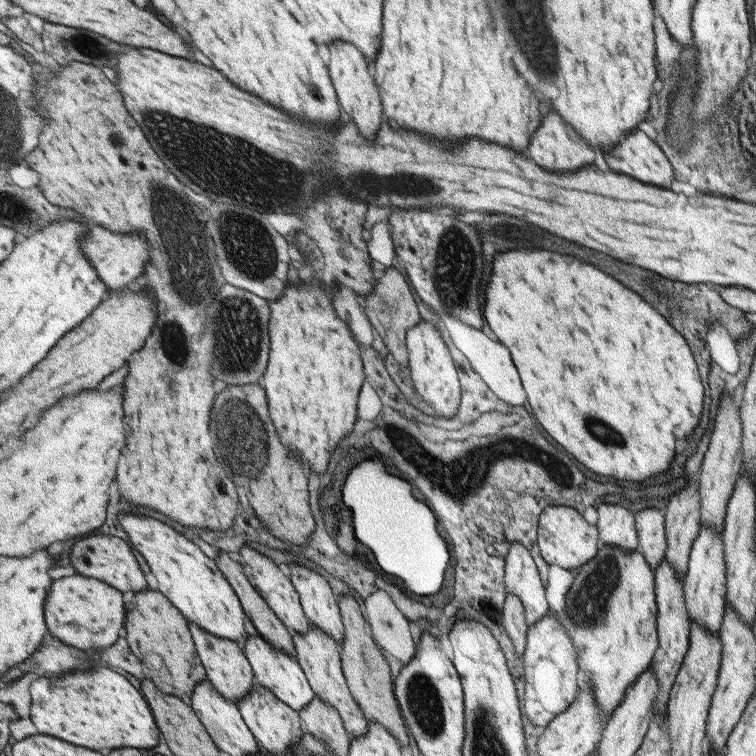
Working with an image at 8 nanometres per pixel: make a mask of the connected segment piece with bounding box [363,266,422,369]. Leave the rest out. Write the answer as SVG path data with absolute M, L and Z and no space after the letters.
M386 267L384 271L379 273L379 278L375 279L374 290L368 295L363 308L368 313L369 324L375 328L382 342L389 351L389 358L393 356L401 366L408 366L408 352L406 351L405 330L414 327L422 320L419 311L415 308L415 300L411 296L409 284L405 282L405 278L399 274L399 271L391 267Z

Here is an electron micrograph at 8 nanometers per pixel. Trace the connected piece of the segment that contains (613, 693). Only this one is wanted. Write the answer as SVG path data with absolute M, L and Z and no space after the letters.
M604 545L590 562L576 568L572 586L566 594L565 612L561 622L578 653L578 670L581 681L589 683L600 711L611 716L612 710L621 702L626 688L650 666L653 653L657 651L657 627L653 571L646 558L637 550L613 548Z

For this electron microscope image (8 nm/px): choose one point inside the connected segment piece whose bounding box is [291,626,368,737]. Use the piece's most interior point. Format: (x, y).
(317, 653)

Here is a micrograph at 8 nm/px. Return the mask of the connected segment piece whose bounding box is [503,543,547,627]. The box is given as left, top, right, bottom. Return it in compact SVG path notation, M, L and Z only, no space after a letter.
M510 544L503 568L503 583L506 584L506 594L512 594L521 601L528 627L545 615L545 589L539 580L532 556L521 544Z

